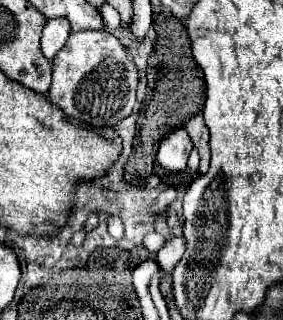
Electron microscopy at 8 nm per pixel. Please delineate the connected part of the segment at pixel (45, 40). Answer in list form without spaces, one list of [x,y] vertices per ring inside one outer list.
[[[49,19],[41,37],[43,55],[51,61],[53,55],[65,45],[67,37],[69,37],[69,23],[65,23],[65,19]]]

